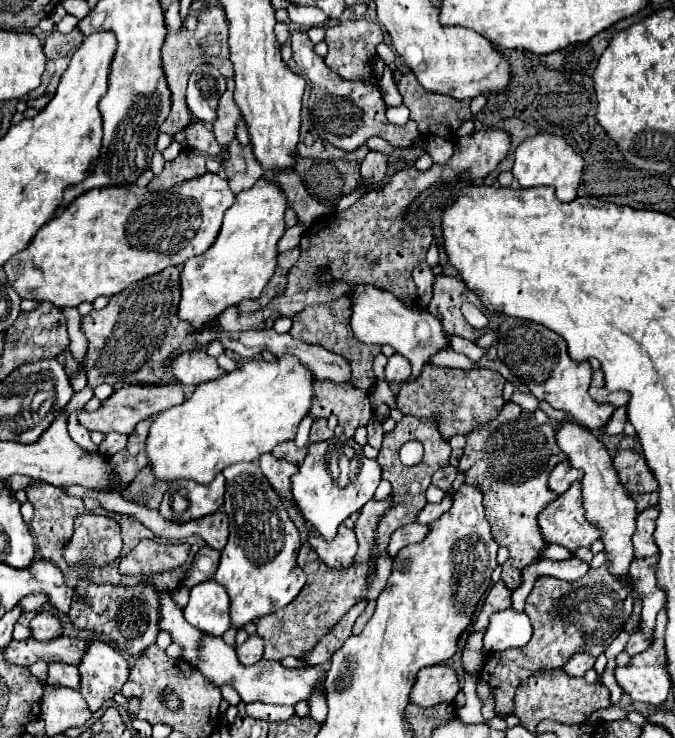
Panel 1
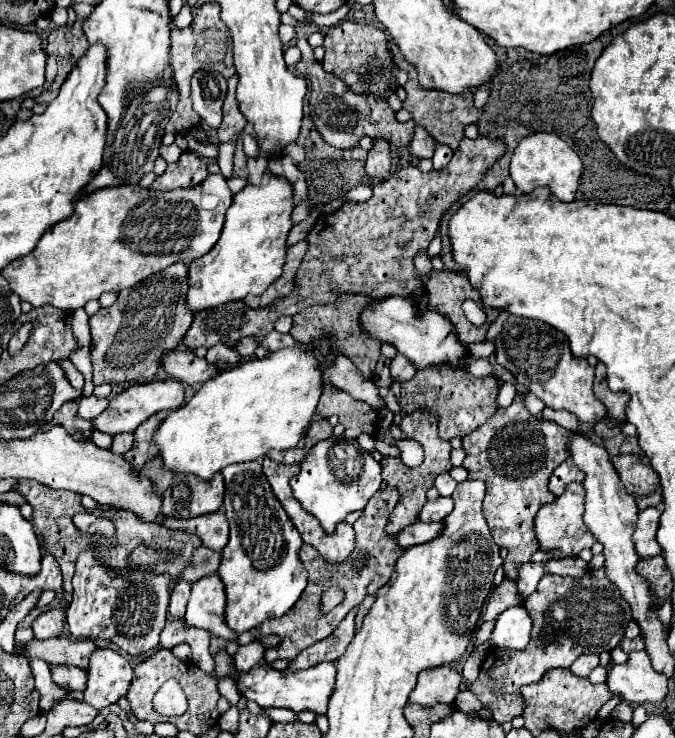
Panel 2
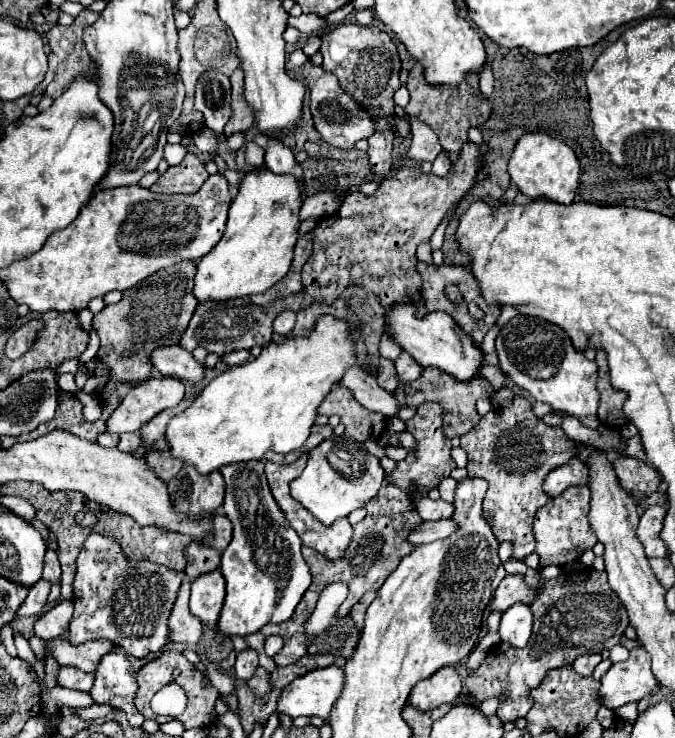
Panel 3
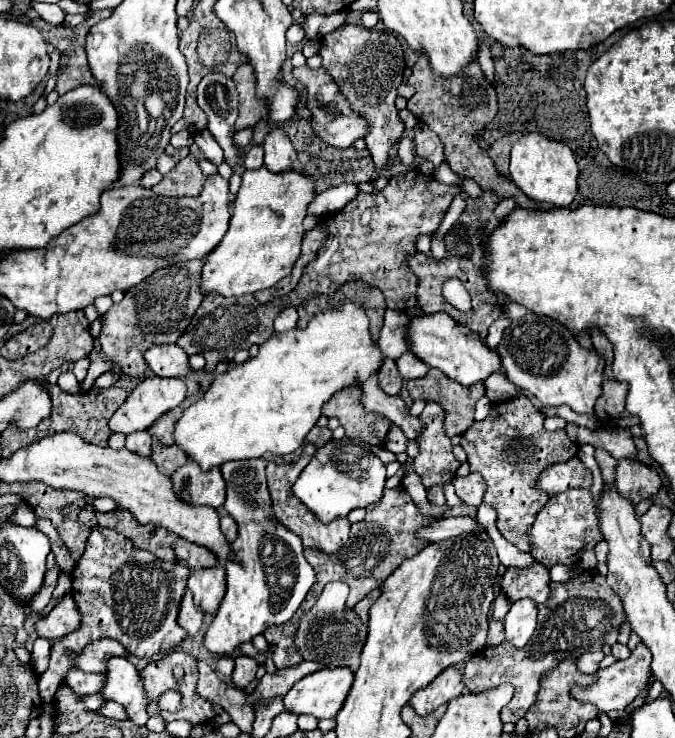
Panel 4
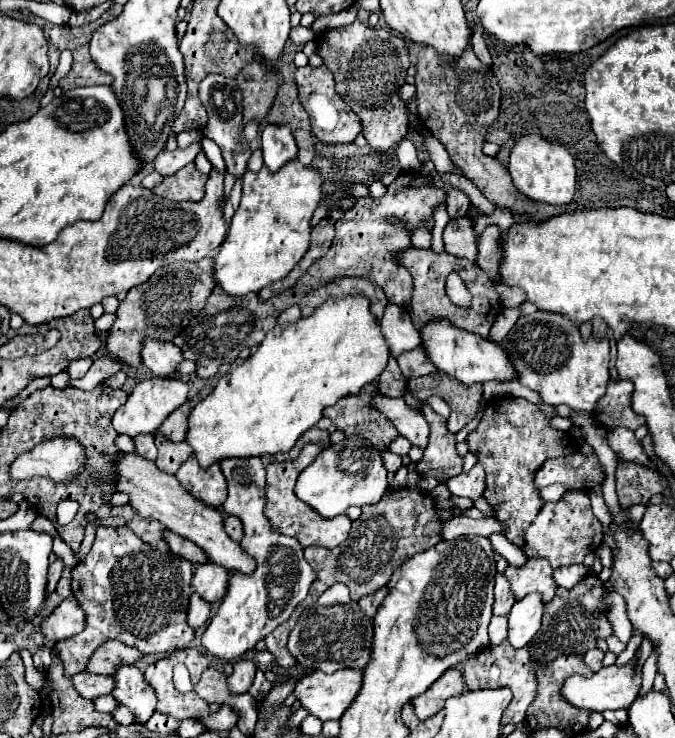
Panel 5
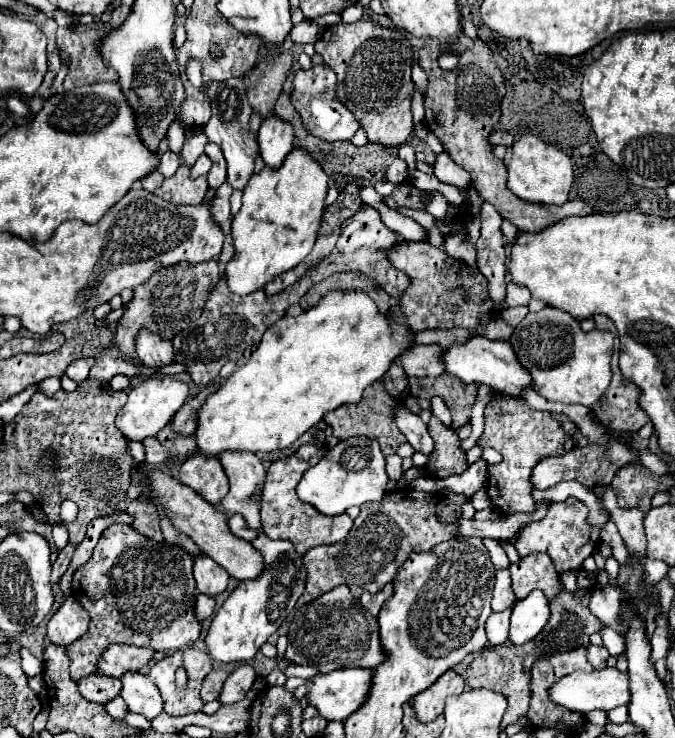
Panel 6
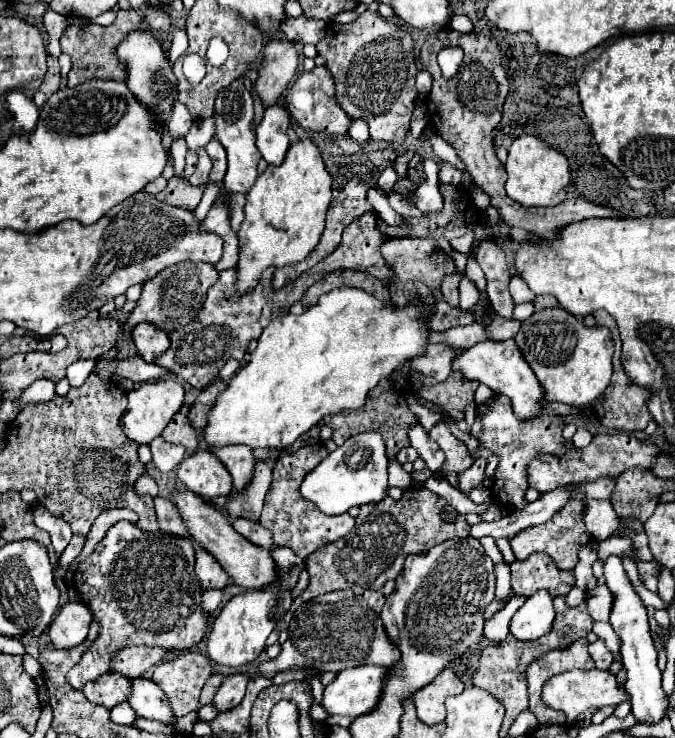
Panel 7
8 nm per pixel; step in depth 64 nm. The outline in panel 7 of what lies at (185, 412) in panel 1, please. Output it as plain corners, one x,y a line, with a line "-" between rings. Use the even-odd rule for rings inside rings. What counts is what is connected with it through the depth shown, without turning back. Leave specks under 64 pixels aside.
338,288
322,294
304,314
284,314
270,322
258,338
258,348
250,362
240,368
224,392
216,398
206,416
204,442
208,448
250,446
250,448
286,448
298,436
316,426
324,414
356,410
364,406
366,394
400,364
418,356
428,346
428,328
416,308
400,310
392,302
380,302
360,288

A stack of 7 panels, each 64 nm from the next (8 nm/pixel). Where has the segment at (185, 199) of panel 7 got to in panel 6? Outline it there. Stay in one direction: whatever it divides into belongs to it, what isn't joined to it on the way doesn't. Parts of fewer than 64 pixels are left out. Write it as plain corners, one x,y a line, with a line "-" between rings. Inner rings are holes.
182,166
174,176
166,178
164,184
154,190
158,198
174,202
174,204
200,204
206,192
208,192
206,176
190,178
188,166

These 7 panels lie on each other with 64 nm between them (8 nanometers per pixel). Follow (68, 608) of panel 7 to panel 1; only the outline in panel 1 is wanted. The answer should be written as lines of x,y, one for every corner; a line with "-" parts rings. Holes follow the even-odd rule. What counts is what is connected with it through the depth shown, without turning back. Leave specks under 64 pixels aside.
44,610
44,612
38,612
30,620
30,630
32,630
32,636
36,640
48,642
48,640
54,640
54,638
58,638
62,634
62,624
60,624
58,616

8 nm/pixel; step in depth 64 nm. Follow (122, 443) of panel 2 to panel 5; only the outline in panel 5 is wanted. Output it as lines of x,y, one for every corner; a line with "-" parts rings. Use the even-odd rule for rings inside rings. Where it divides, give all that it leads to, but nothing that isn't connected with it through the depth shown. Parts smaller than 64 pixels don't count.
138,434
134,436
134,446
136,452
148,460
156,458
156,444
154,444
154,436
152,434

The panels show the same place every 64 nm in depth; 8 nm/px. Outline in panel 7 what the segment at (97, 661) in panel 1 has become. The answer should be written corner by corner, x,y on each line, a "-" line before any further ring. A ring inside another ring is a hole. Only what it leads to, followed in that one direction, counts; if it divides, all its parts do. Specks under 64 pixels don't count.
134,678
130,680
130,694
128,694
128,704
138,716
144,716
148,720
158,720
158,722
172,722
172,712
168,708
168,698
164,696
162,688
156,686
156,682
148,678

